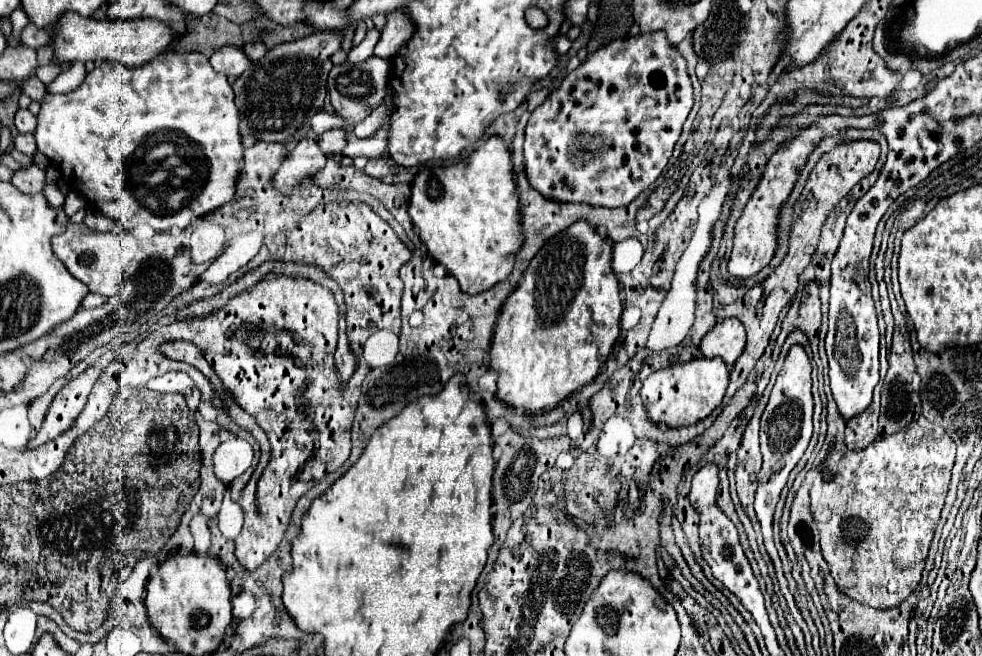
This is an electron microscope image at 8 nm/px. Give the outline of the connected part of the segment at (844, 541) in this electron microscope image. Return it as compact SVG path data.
M919 417L917 421L913 421L913 425L907 425L905 429L901 429L901 431L889 435L889 437L883 437L881 441L875 441L875 443L867 445L865 449L847 451L837 463L827 465L827 469L823 469L823 473L819 475L819 479L815 479L815 483L811 487L811 513L813 513L813 517L817 521L817 527L819 527L819 533L821 533L823 557L829 563L831 575L833 575L837 587L843 593L847 593L855 601L865 603L865 605L875 607L875 609L897 607L903 599L909 597L909 593L921 581L921 571L925 567L929 543L933 539L933 531L937 527L937 521L939 521L939 515L941 515L941 509L943 509L943 501L945 501L945 493L947 493L947 487L949 487L953 461L955 461L955 443L953 443L953 439L945 433L945 429L941 429L941 425L933 425L925 417Z

